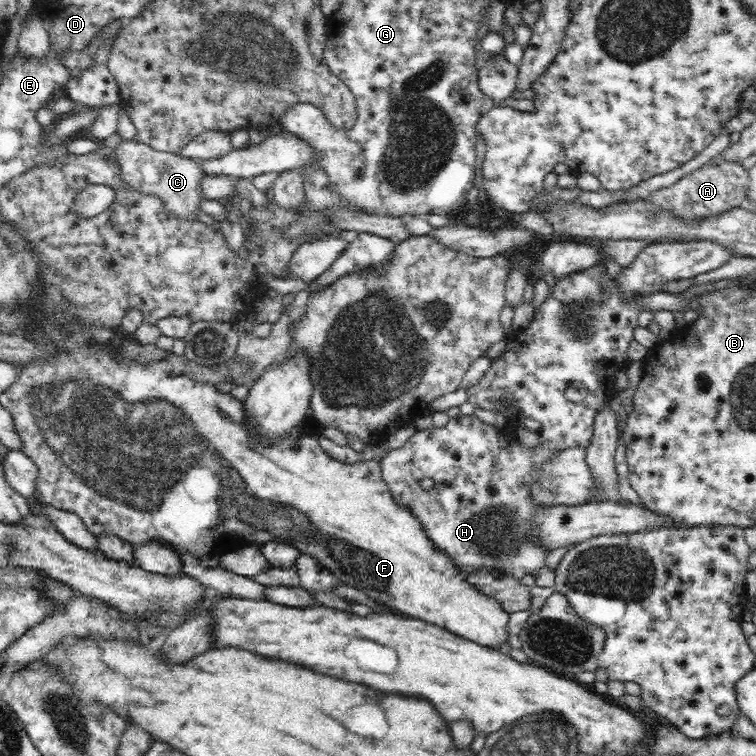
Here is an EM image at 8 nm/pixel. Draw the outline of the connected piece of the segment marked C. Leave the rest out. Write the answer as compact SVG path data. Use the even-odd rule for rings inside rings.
M137 139L120 140L120 144L113 150L113 156L118 162L122 178L138 191L158 195L164 199L164 204L178 216L182 218L194 218L194 214L199 210L200 200L198 184L204 174L200 172L199 164L193 159L180 158L178 154L172 152L156 151Z

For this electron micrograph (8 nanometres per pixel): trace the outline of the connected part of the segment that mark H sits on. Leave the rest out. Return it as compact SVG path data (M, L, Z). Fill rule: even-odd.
M460 414L458 416L458 418L449 418L448 424L446 424L446 426L444 426L444 428L432 427L432 428L426 428L426 429L416 431L414 433L414 436L411 438L411 440L408 443L406 443L404 446L401 446L398 450L393 450L392 452L389 452L383 458L383 475L384 475L384 480L388 483L388 486L390 487L390 490L392 491L392 494L394 495L394 498L402 506L407 506L412 511L412 514L415 514L416 516L418 516L418 518L420 518L420 520L422 521L422 524L425 526L425 529L428 531L430 538L432 538L432 540L444 552L446 552L446 554L449 554L457 562L457 564L459 564L460 567L462 567L463 565L475 565L477 568L483 568L484 570L490 570L490 568L493 568L495 566L495 568L497 568L498 570L500 570L500 568L501 568L502 570L505 570L506 572L509 572L510 574L516 575L516 578L522 578L525 574L528 574L528 573L530 573L532 575L538 574L538 570L540 570L540 568L542 568L542 566L545 565L544 560L545 560L545 557L547 556L547 552L544 551L544 549L540 549L540 547L532 547L532 545L528 545L528 543L526 543L526 538L528 538L528 518L530 518L530 512L532 512L532 510L534 510L534 508L536 507L536 506L532 505L532 503L530 503L530 501L528 501L528 487L526 487L526 478L530 474L530 468L532 468L532 466L534 466L534 464L536 464L536 462L542 462L542 460L546 460L546 458L548 458L548 456L551 453L556 453L556 452L549 451L548 449L542 447L540 444L535 446L533 449L529 449L526 447L522 447L522 445L520 445L519 442L514 443L512 440L508 440L508 436L500 436L500 438L498 438L498 430L496 430L496 428L494 428L494 426L487 425L483 421L480 421L480 419L477 419L474 415L463 416ZM424 477L430 477L435 482L435 486L430 492L425 492L420 488L420 480L422 480L422 478L424 478Z

